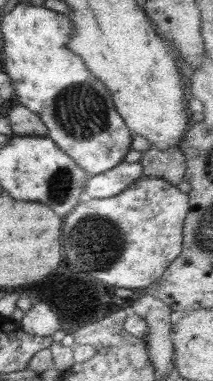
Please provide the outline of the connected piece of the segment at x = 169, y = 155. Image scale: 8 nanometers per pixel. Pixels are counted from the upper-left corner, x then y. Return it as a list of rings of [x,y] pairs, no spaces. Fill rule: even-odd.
[[[173,146],[169,150],[157,150],[152,147],[142,155],[140,162],[143,175],[164,178],[176,187],[183,182],[187,164],[179,147]]]

